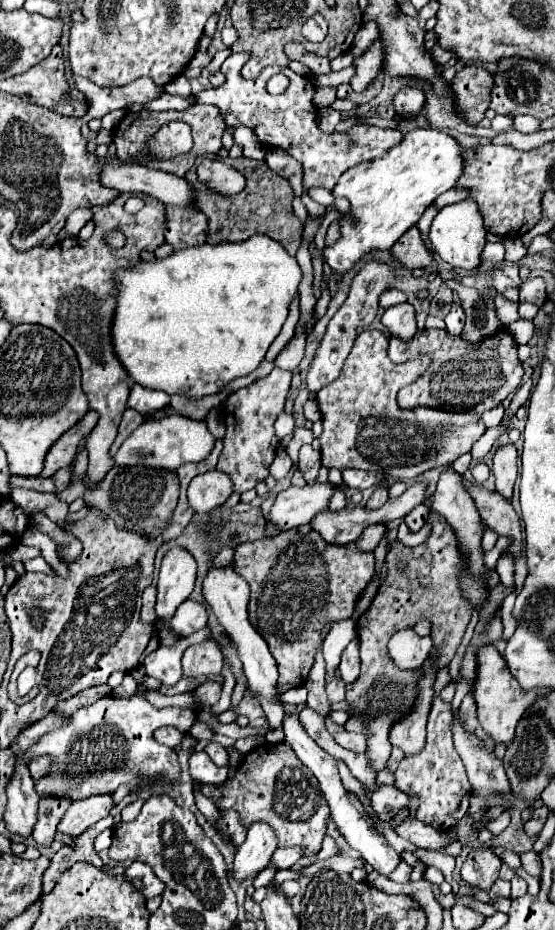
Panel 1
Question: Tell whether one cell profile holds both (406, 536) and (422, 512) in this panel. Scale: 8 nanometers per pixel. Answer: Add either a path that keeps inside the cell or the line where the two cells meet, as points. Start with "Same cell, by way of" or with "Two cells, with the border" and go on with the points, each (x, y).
Two cells, with the border (402, 521), (409, 526), (409, 529), (411, 529), (411, 531), (418, 531), (426, 522), (430, 520)

